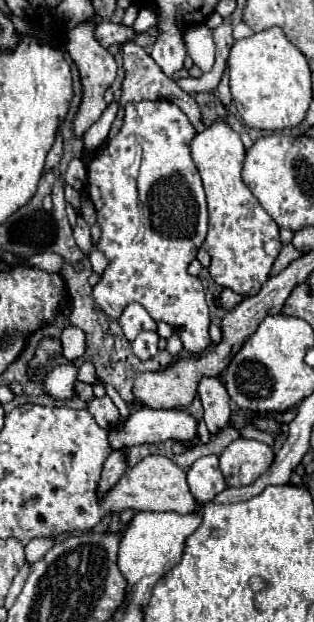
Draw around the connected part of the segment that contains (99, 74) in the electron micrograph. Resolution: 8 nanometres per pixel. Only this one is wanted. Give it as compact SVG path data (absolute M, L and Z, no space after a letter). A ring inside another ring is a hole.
M83 21L83 23L75 25L71 31L67 31L65 47L67 47L67 53L73 57L73 61L77 63L79 73L81 73L81 83L83 83L83 103L79 107L79 113L75 117L75 127L73 127L75 135L81 137L107 109L103 95L105 95L105 89L111 87L111 83L115 81L117 63L115 63L113 55L95 39L95 23L91 23L91 21Z

